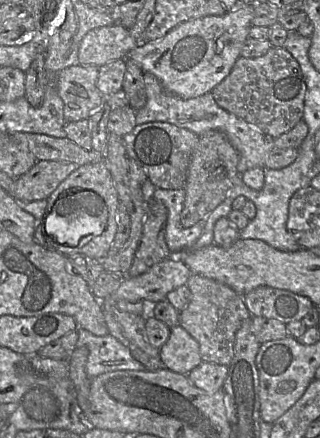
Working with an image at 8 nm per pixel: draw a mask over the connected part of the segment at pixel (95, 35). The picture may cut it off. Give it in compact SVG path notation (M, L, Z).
M119 24L93 28L80 42L79 63L99 67L109 61L125 59L141 41Z

